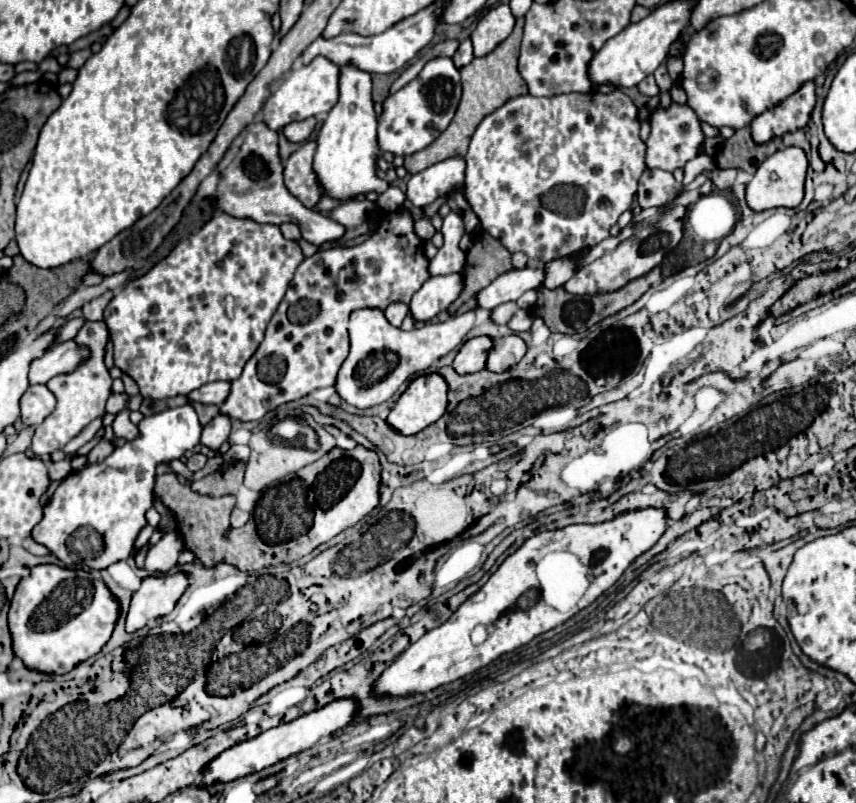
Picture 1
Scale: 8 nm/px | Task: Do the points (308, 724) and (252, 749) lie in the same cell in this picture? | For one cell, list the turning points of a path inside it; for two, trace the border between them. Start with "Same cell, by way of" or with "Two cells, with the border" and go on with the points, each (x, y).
Same cell, by way of (280, 736)

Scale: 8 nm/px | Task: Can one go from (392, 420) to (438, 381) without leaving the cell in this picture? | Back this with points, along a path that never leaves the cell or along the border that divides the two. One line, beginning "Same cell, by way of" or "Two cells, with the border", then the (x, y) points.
Same cell, by way of (409, 410)

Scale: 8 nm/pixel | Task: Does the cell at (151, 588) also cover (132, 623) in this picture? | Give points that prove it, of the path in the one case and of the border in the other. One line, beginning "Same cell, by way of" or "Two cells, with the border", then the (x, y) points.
Same cell, by way of (141, 605)

